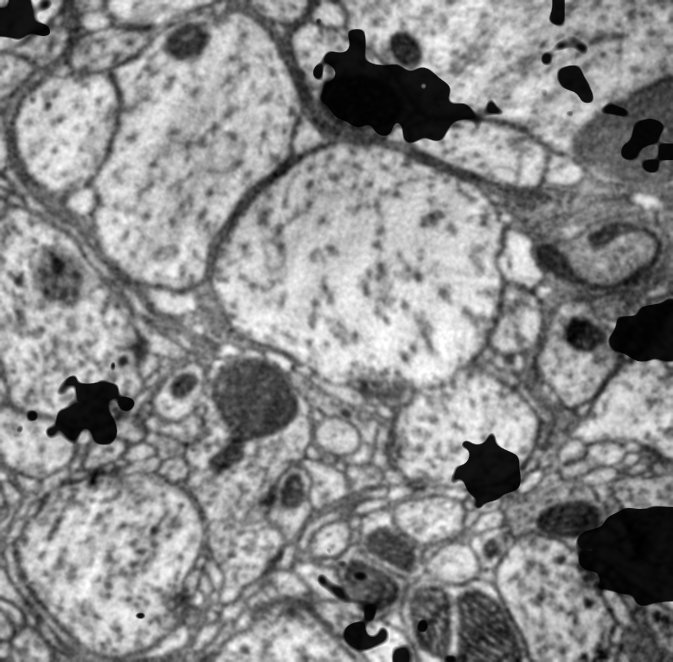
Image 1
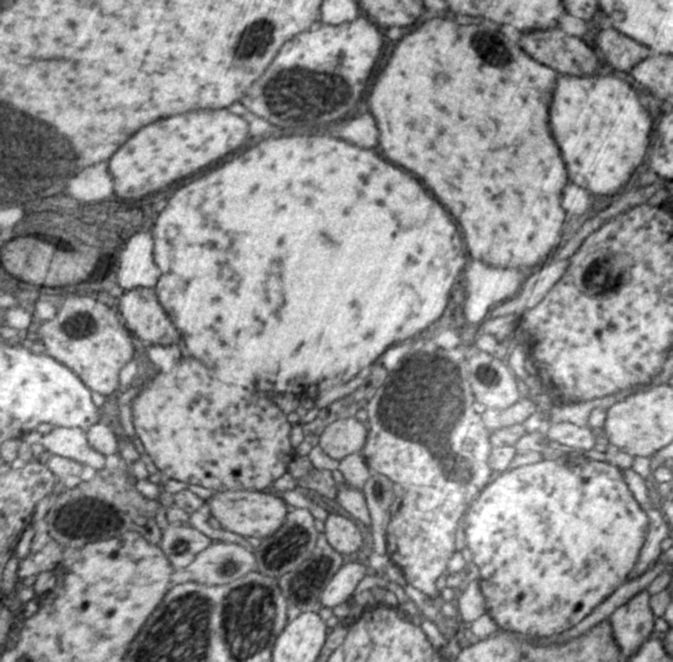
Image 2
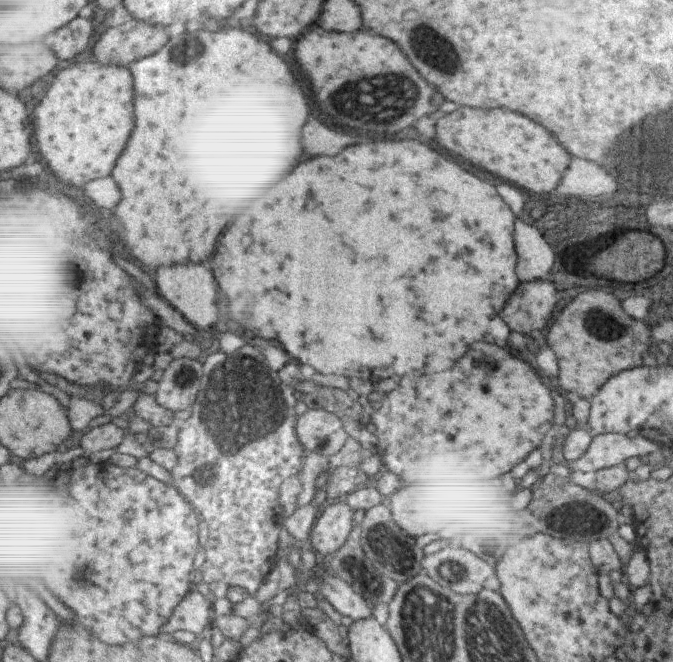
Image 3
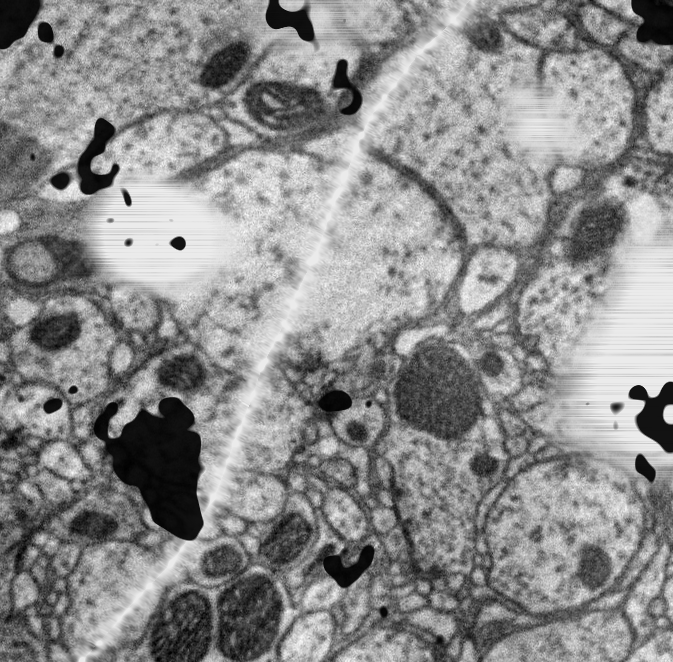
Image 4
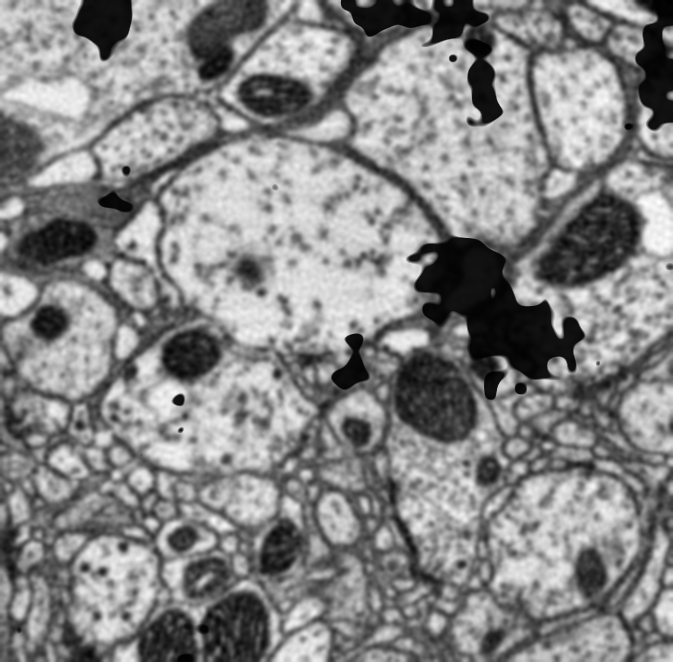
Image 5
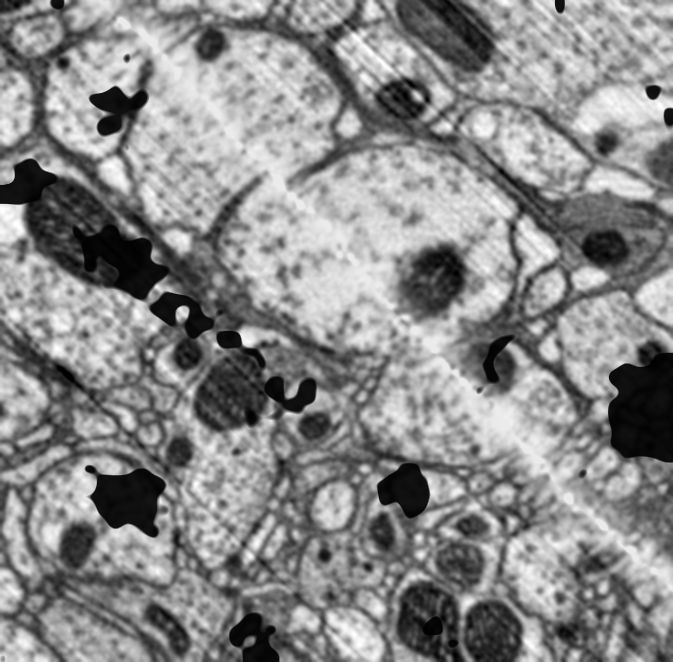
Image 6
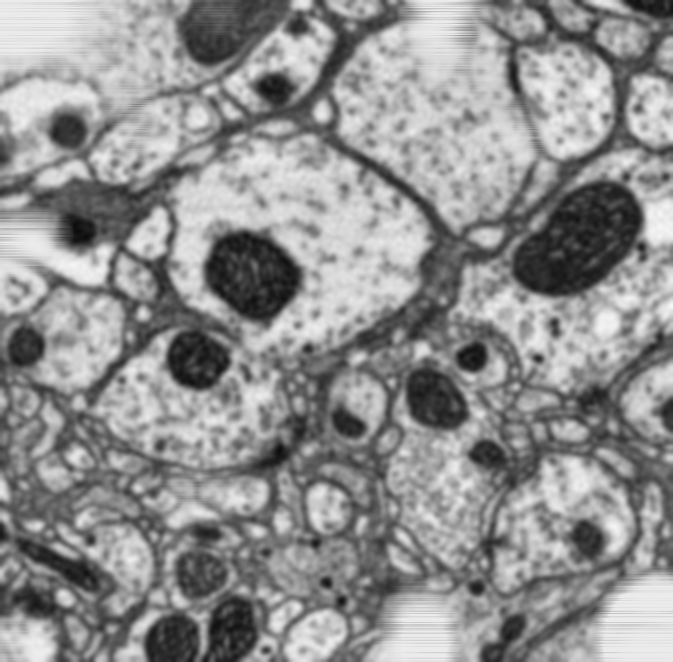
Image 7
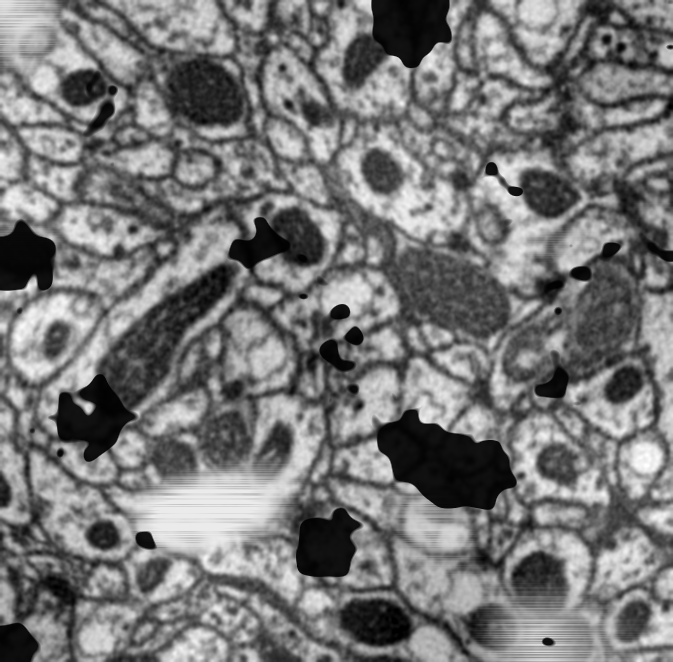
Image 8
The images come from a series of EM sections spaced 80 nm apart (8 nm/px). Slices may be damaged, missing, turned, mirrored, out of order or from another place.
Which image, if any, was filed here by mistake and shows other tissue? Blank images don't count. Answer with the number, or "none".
8

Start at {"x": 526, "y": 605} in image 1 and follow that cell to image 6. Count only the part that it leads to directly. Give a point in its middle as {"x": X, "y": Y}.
{"x": 538, "y": 563}

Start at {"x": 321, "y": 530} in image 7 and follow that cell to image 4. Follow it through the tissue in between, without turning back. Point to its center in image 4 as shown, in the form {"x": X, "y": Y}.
{"x": 348, "y": 521}

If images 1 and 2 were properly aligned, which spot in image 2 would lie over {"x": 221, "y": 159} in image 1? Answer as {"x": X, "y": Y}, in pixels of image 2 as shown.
{"x": 456, "y": 156}

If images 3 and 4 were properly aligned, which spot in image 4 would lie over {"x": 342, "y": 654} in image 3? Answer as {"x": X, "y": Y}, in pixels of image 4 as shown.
{"x": 335, "y": 646}

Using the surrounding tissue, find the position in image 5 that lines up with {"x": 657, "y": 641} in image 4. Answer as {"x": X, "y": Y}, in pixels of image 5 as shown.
{"x": 653, "y": 658}

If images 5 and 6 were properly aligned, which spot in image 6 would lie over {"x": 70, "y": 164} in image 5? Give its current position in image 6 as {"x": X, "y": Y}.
{"x": 608, "y": 177}

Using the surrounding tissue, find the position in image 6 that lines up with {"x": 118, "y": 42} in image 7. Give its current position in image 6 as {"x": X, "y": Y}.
{"x": 561, "y": 49}

